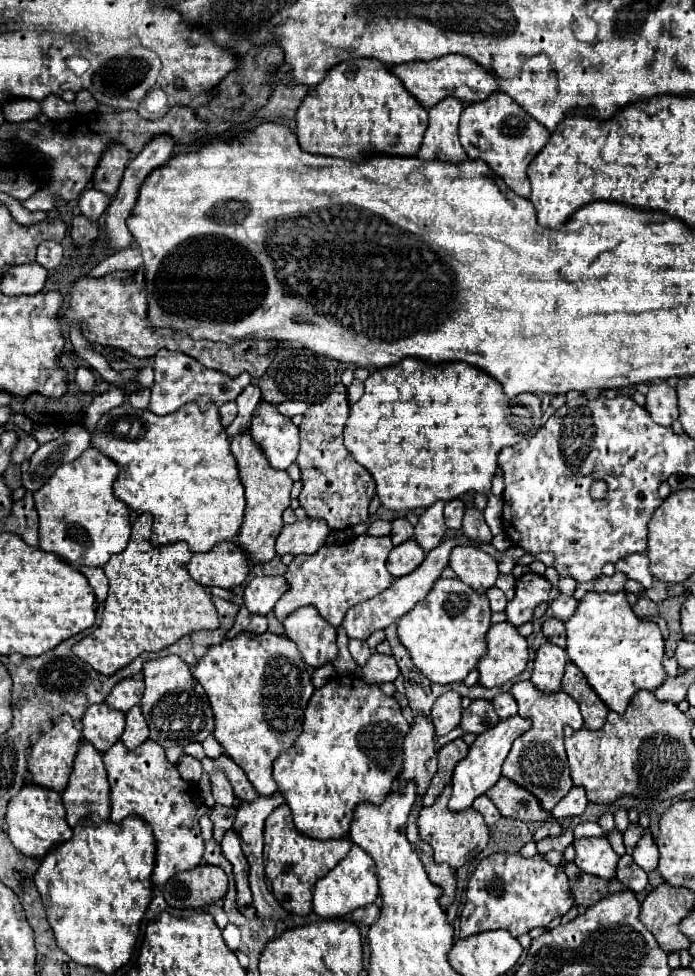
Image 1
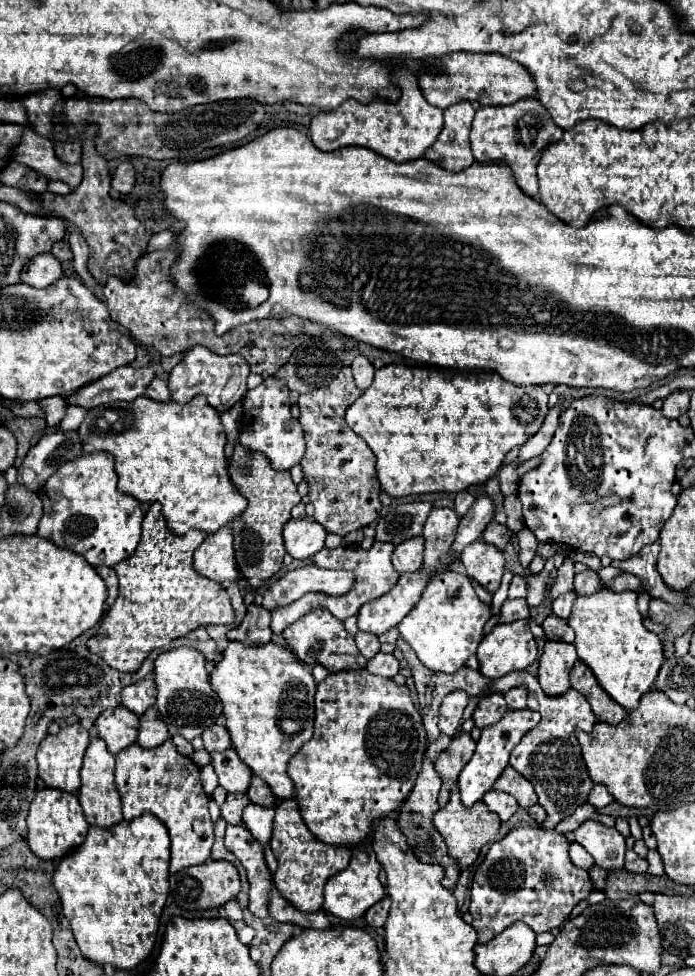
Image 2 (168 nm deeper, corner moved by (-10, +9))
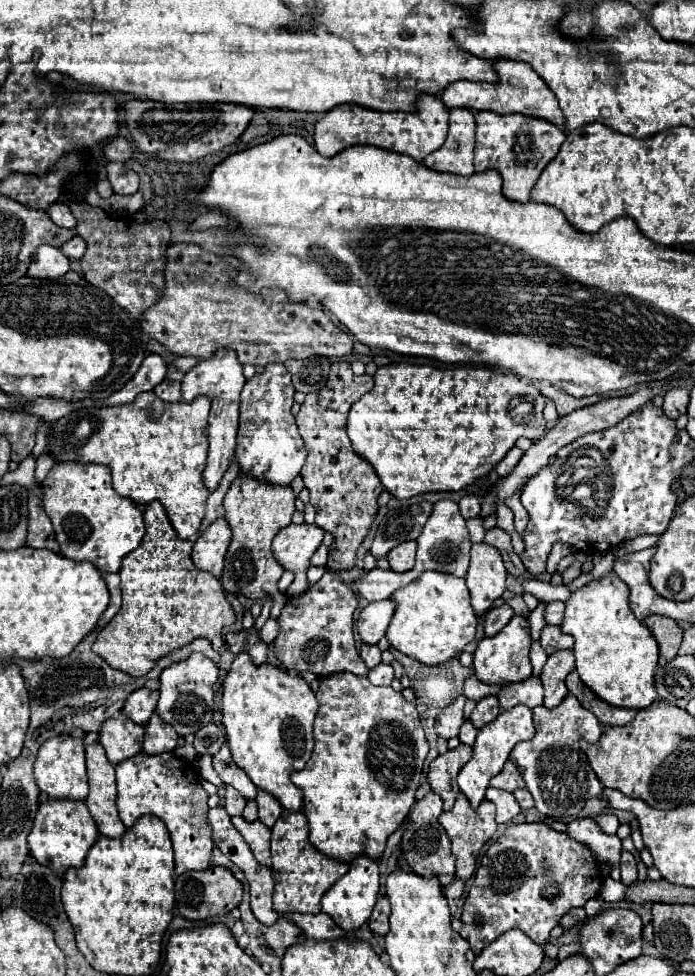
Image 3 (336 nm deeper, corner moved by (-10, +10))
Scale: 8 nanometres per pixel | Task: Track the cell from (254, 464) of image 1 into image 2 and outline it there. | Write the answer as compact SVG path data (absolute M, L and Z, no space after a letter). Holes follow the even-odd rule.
M235 446L233 460L229 462L229 476L233 486L245 496L247 508L231 524L235 536L235 562L239 574L249 582L251 588L261 588L269 578L273 578L283 568L283 536L281 530L291 518L291 508L301 502L297 486L293 484L289 472L271 470L271 464L263 454Z

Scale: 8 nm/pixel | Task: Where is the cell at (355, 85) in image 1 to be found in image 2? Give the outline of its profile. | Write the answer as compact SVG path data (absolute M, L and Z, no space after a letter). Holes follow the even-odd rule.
M399 70L393 78L401 88L401 98L397 102L385 102L377 98L371 104L361 104L347 100L337 110L313 116L309 126L313 144L323 152L345 146L363 146L393 162L409 162L425 156L425 150L435 144L443 128L443 112L425 100L417 76L411 70Z

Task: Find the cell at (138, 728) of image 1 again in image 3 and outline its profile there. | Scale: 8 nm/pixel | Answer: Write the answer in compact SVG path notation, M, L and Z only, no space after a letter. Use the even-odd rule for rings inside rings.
M151 715L149 723L145 725L145 741L143 741L143 751L149 755L163 753L163 751L173 751L177 745L177 733L175 729L165 723L161 717Z

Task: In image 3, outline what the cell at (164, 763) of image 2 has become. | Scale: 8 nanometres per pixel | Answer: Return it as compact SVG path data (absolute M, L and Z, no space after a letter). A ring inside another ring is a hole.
M173 751L147 755L137 753L115 767L117 807L125 827L131 827L141 815L159 817L167 829L174 852L174 874L207 869L213 851L211 827L207 821L207 791L201 787L199 773L191 772L191 763Z

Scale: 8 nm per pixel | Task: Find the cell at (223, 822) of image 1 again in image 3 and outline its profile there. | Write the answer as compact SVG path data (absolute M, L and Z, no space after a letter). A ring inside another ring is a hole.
M225 787L225 811L227 811L231 817L241 815L245 803L247 803L247 799L245 799L237 789Z

